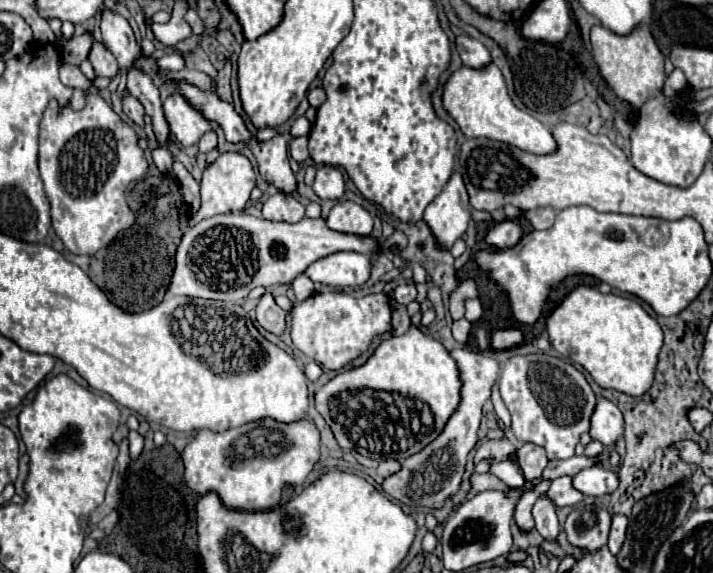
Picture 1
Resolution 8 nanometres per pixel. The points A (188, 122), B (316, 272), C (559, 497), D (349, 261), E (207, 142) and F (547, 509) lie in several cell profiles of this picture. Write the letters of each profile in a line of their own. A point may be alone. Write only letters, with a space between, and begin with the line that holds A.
A
B D
C
E
F

